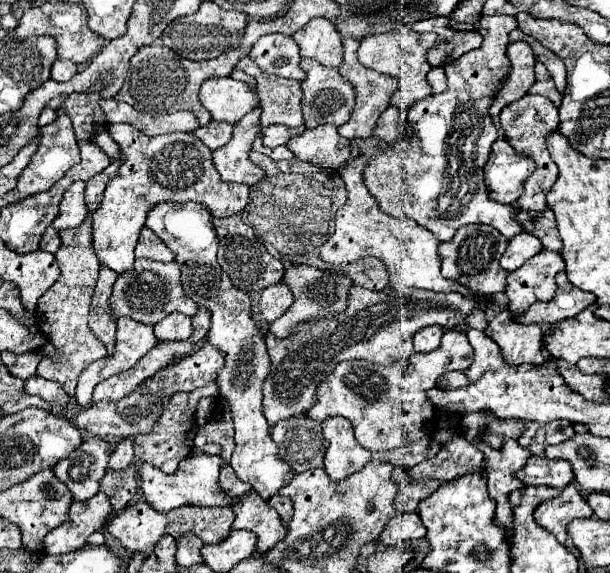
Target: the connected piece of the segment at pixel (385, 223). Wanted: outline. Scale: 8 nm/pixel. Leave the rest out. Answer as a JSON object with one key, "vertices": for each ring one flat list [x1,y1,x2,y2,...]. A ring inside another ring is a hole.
{"vertices":[[368,137,368,139,354,139,352,141,352,157,348,161,348,167,342,171,342,181,348,191,348,201,336,211,336,221,334,221,334,233,332,237,320,247,320,257,332,265,344,265,344,263,354,263,360,257,378,257,386,269,390,271,390,283,396,289,404,287,416,287,416,289,430,289,430,291,440,291,440,293,450,293,458,291,462,295,470,295,470,299,478,299,482,307,494,305,492,297,482,297,466,291,460,283,454,283,452,279,446,279,440,275,440,263,442,257,438,255,438,245,440,241,424,227,420,227,412,219,400,219,394,215,384,213,376,199,368,193,364,181,362,181,362,171,366,167,366,161,380,151,378,139]]}

